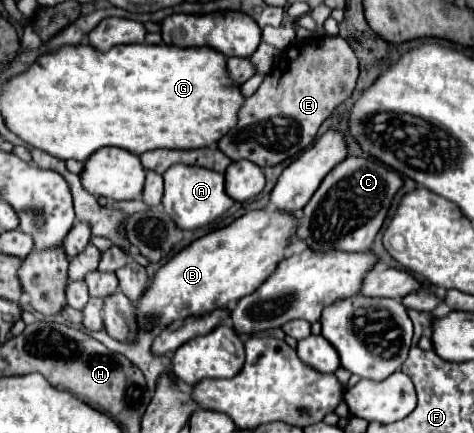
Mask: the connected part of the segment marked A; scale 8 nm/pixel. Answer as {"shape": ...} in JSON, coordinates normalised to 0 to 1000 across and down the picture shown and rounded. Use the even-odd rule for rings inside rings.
{"shape":[[[365,381],[344,400],[344,418],[348,418],[344,478],[369,506],[378,529],[432,524],[492,473],[492,460],[475,450],[475,413],[458,395],[399,381]]]}

